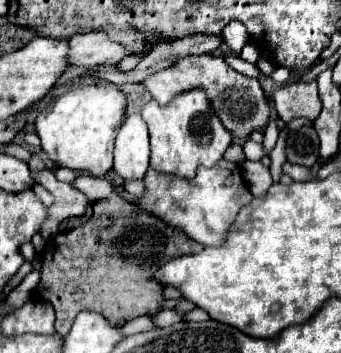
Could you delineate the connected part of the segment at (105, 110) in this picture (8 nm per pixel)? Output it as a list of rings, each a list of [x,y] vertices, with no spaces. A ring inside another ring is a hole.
[[[74,85],[60,99],[44,105],[36,117],[36,133],[42,141],[42,151],[60,167],[104,177],[112,169],[114,139],[124,123],[124,113],[126,95],[118,85]]]

